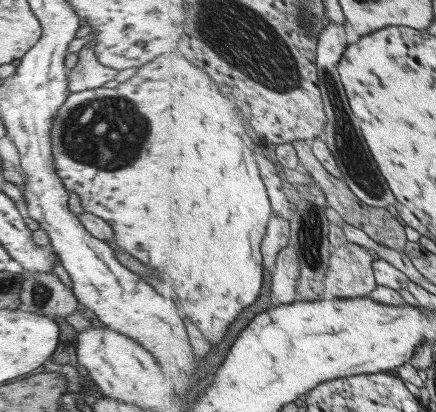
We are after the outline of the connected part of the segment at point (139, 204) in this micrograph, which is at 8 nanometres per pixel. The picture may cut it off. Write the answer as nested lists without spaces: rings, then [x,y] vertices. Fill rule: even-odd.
[[[160,54],[152,61],[136,69],[136,73],[124,82],[118,82],[114,88],[96,87],[86,91],[70,92],[57,109],[49,129],[51,143],[51,164],[53,172],[60,178],[68,194],[75,193],[80,198],[80,206],[86,213],[104,220],[113,231],[113,241],[128,255],[138,259],[140,263],[152,267],[160,273],[162,283],[176,285],[182,311],[204,331],[210,343],[220,343],[226,337],[228,327],[238,319],[238,315],[256,303],[264,285],[264,268],[262,263],[264,236],[268,233],[269,221],[274,216],[274,206],[268,193],[267,184],[260,177],[260,167],[256,161],[256,153],[260,147],[248,135],[246,119],[240,113],[234,100],[226,99],[218,87],[218,83],[200,67],[196,67],[190,59],[176,55]],[[134,105],[140,119],[134,117]]]

